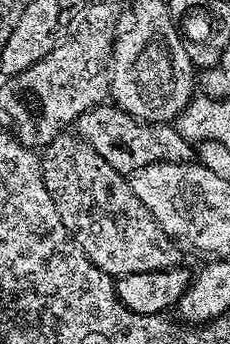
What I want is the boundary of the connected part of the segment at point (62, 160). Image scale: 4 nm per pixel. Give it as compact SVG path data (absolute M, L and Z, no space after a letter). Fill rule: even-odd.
M60 135L42 150L43 178L49 195L53 195L53 203L57 203L57 211L61 215L61 223L71 233L71 238L85 251L87 258L101 271L112 277L121 275L137 275L137 271L165 271L176 268L180 264L181 250L170 235L153 219L153 215L133 195L130 180L119 173L89 143L85 143L77 135Z

